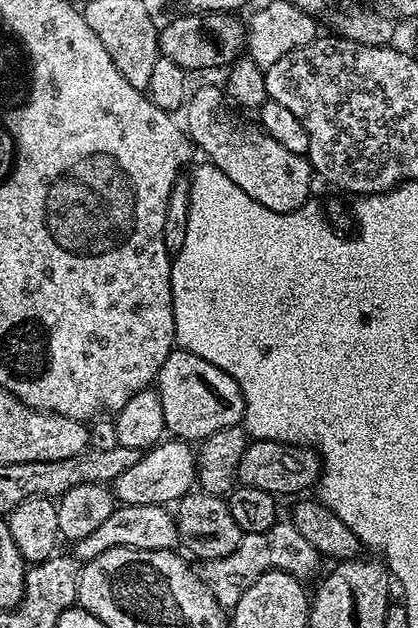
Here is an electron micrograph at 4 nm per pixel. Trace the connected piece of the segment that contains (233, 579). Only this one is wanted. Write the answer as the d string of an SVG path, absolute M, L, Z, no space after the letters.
M279 519L274 522L272 527L268 527L268 531L243 533L240 547L236 547L236 551L232 551L232 555L224 555L215 561L205 562L201 566L203 569L200 569L200 576L212 591L216 603L220 603L223 609L230 611L247 591L249 585L266 572L270 570L286 572L290 576L307 579L306 577L312 576L317 571L318 561L320 562L320 554L316 551L316 547L312 547L312 543L308 543L308 539L304 539L304 535L300 535L300 531L296 531L296 527L289 520Z

